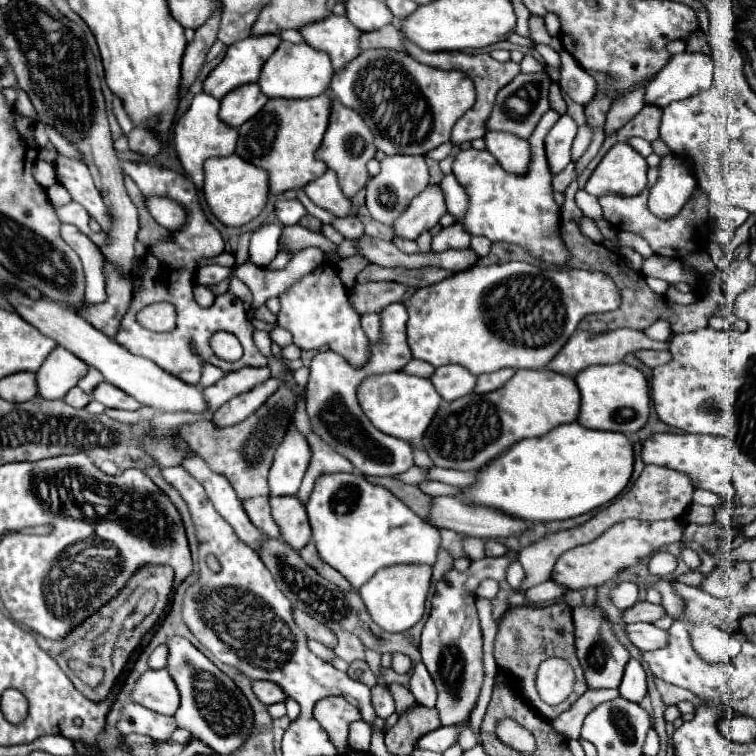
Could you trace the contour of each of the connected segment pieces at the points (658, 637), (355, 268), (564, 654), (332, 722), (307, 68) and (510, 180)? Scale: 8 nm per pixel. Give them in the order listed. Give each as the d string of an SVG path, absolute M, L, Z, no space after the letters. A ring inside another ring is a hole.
M646 622L626 624L624 630L626 630L630 642L640 650L654 650L654 648L662 648L666 644L666 630L660 630L654 624L646 624Z
M350 256L350 258L344 258L336 264L336 270L338 270L338 276L342 280L342 284L350 290L354 284L356 284L356 274L366 266L366 258L358 258L358 256Z
M552 604L546 608L532 608L532 606L510 608L510 612L502 620L496 640L494 640L494 658L496 658L496 664L500 670L506 670L506 674L510 674L514 680L518 678L522 698L526 702L530 702L530 706L534 710L538 710L546 720L554 720L558 714L568 710L586 692L586 680L584 680L582 668L578 666L578 658L574 654L574 626L572 626L572 610L568 608L568 604ZM550 650L552 650L552 656L558 656L558 658L564 658L566 662L570 662L570 666L574 668L574 674L576 674L574 692L568 696L568 700L564 700L558 706L544 704L536 696L536 684L534 684L536 670L542 660L550 658Z
M330 696L318 702L314 708L314 718L320 722L320 726L328 732L332 744L340 754L346 752L346 738L348 738L348 726L354 720L360 720L358 708L354 708L350 702L338 696Z
M280 42L278 50L264 64L258 84L262 92L270 98L312 98L328 90L332 76L334 76L334 68L326 52L316 50L306 42L300 44Z
M554 110L546 112L536 124L534 132L530 134L528 142L532 148L532 160L530 160L526 176L506 174L502 166L494 162L494 156L488 152L474 150L474 148L460 152L454 160L452 172L468 196L468 212L461 220L457 220L450 214L444 214L440 218L440 226L450 226L450 224L460 222L470 236L474 234L474 236L484 236L490 242L518 244L530 250L538 260L546 264L564 266L570 254L566 254L566 248L562 248L562 238L558 234L560 208L554 202L552 174L546 168L546 154L544 154L544 138L558 118L560 116L554 114Z

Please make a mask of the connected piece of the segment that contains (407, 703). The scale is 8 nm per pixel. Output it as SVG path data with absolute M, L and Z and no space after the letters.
M390 684L390 692L394 696L394 702L396 702L396 712L402 714L406 708L414 706L414 696L410 694L408 688L404 688L402 684Z

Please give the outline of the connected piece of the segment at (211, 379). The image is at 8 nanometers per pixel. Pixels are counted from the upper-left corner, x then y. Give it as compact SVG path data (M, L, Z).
M204 364L200 384L202 384L202 386L210 386L210 384L218 382L218 378L220 378L222 374L224 374L224 372L222 372L220 368L216 368L216 366L212 366L212 364Z

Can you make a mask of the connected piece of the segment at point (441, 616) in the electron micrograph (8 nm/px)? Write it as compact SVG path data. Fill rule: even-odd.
M482 558L474 560L468 570L458 572L450 570L438 584L436 594L432 598L430 618L422 630L422 662L426 664L430 676L434 678L438 690L436 708L440 712L442 726L452 726L468 718L476 700L480 696L480 686L484 680L484 666L482 666L482 630L478 612L474 606L474 590L484 578L492 578L498 582L506 578L506 568L512 560L510 558Z

